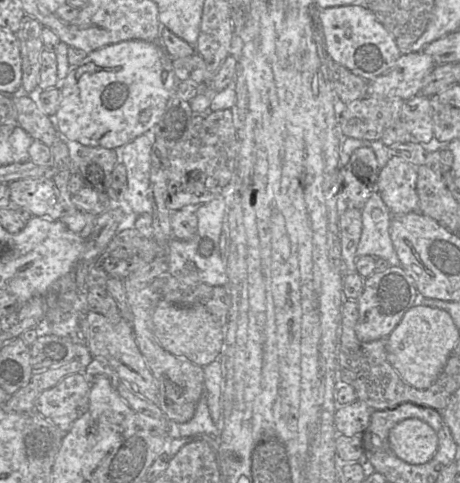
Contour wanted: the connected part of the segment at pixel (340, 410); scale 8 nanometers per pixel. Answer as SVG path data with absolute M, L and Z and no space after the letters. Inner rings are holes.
M358 399L347 405L338 406L334 414L337 433L345 436L362 435L368 428L372 411L374 410Z

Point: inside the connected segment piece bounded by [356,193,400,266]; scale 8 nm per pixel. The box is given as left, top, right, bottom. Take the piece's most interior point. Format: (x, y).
(375, 240)

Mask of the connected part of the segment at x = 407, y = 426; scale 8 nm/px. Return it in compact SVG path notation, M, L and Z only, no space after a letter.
M405 419L390 430L388 445L401 460L409 464L424 464L436 453L438 437L426 422Z

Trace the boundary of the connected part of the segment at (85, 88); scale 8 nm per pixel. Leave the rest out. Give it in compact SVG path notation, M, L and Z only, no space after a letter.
M127 40L104 46L88 53L79 65L70 66L70 70L66 78L63 80L63 85L60 89L61 102L59 108L53 117L55 128L63 139L78 142L83 146L103 147L107 149L123 147L136 137L151 130L160 121L169 98L176 93L178 82L179 80L173 69L172 58L165 53L160 44L142 40Z

